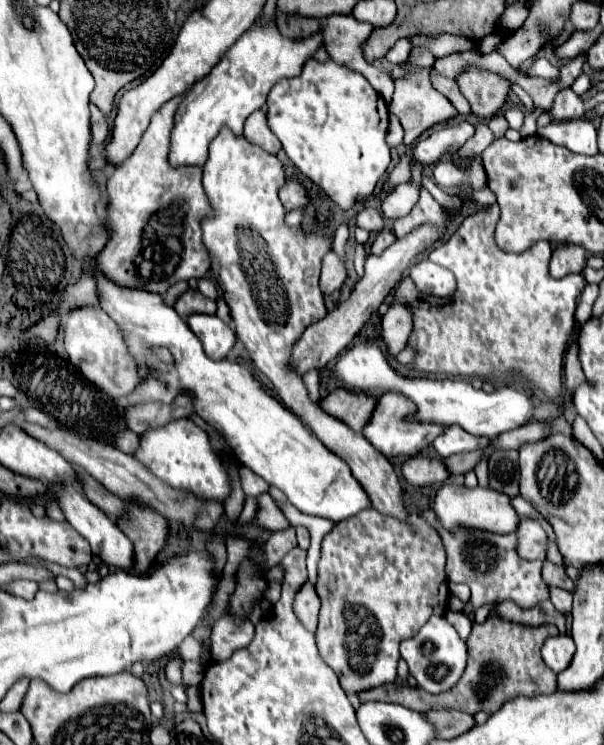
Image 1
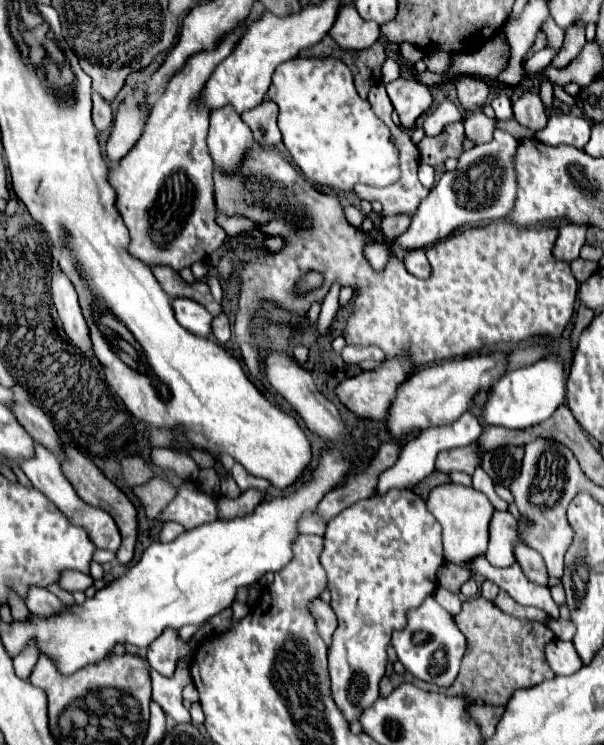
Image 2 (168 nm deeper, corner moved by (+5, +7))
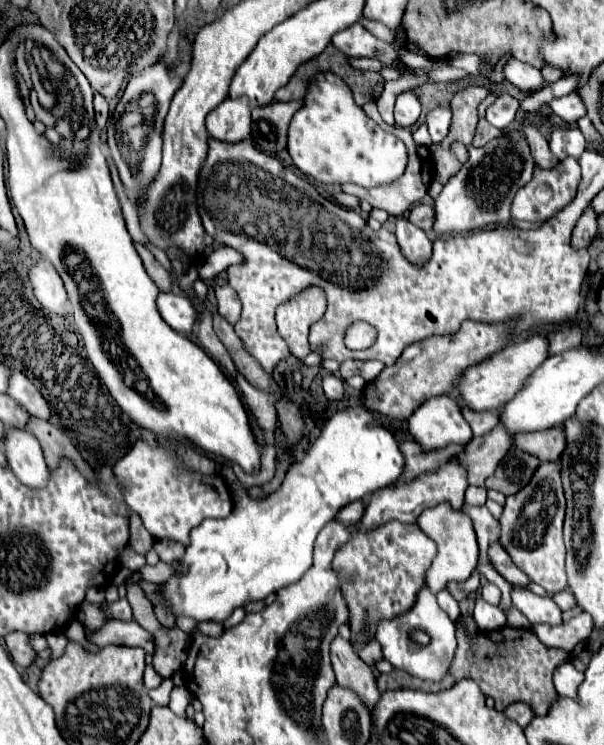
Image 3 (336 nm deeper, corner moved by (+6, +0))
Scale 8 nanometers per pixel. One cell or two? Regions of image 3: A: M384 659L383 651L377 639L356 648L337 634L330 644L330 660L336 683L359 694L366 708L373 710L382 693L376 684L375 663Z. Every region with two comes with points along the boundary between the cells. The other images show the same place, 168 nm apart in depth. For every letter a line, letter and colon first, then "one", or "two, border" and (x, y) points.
A: two, border (357, 649), (358, 656), (374, 669)

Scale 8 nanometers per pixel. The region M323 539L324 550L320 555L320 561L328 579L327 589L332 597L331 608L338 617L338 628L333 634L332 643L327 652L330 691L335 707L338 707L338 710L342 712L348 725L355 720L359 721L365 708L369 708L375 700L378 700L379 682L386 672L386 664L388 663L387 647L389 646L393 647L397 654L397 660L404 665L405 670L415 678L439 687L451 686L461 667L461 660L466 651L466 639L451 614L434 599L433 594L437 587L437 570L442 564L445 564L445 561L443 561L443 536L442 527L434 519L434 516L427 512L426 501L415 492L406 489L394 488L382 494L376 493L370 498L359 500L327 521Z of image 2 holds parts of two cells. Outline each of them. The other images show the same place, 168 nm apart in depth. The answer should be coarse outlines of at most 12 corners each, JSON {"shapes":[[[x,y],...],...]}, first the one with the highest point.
{"shapes":[[[394,488],[327,521],[349,725],[379,698],[393,631],[436,590],[442,527]],[[434,595],[393,631],[397,660],[424,683],[448,687],[466,639]]]}

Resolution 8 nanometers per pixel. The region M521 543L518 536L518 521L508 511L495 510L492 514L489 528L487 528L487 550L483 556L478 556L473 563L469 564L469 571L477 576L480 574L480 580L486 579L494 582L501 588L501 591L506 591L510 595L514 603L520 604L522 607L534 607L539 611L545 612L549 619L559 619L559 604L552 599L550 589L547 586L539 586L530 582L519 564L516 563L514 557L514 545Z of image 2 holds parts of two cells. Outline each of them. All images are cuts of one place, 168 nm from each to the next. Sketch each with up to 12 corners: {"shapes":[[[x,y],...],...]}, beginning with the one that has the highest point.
{"shapes":[[[495,510],[487,528],[486,560],[509,568],[521,543],[518,521]],[[483,555],[468,567],[514,603],[559,619],[550,589],[530,582],[519,564],[495,568]]]}

